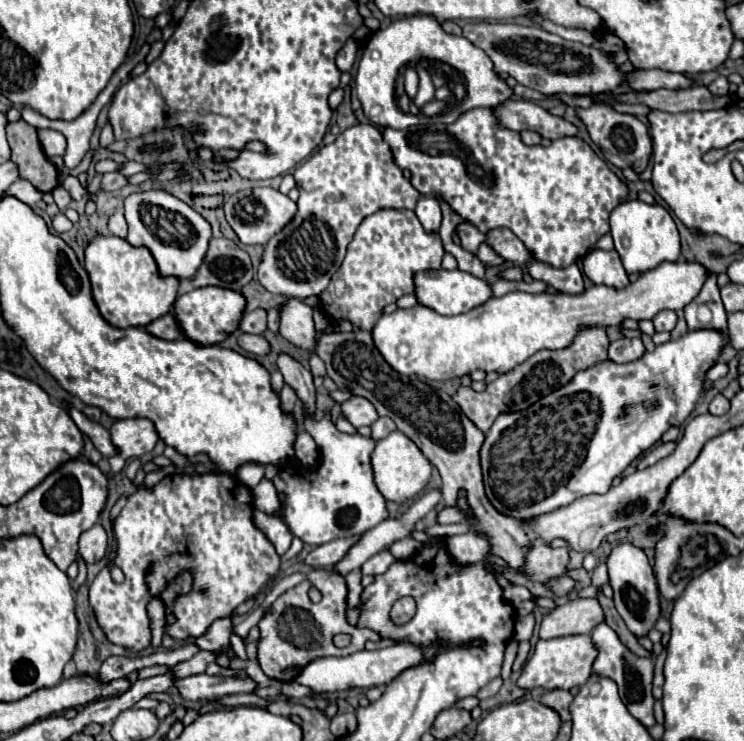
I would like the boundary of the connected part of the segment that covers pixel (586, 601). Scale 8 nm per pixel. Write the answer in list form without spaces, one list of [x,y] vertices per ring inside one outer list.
[[[576,598],[572,602],[566,602],[564,606],[554,608],[540,626],[540,638],[558,638],[558,636],[570,636],[570,634],[590,634],[596,624],[604,622],[604,610],[596,598]]]

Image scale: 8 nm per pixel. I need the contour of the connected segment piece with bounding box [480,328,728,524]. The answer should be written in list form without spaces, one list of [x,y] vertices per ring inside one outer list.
[[[704,328],[704,330],[692,330],[688,334],[684,334],[682,338],[678,340],[670,340],[666,344],[660,344],[656,346],[654,352],[646,352],[642,358],[634,360],[634,362],[628,362],[628,364],[614,364],[610,360],[604,360],[588,370],[582,370],[578,372],[572,382],[568,382],[566,386],[562,386],[560,390],[540,398],[534,406],[530,406],[528,410],[524,412],[512,412],[512,414],[500,414],[494,422],[494,426],[488,430],[486,434],[486,440],[484,440],[484,446],[482,446],[482,474],[484,474],[484,488],[486,488],[486,496],[490,500],[490,504],[498,510],[498,512],[504,512],[504,516],[512,516],[514,520],[526,524],[528,520],[536,518],[536,516],[542,516],[542,514],[548,514],[548,512],[554,512],[556,508],[562,508],[562,506],[568,506],[572,504],[574,500],[578,500],[580,496],[588,496],[588,494],[604,494],[608,492],[612,480],[616,476],[620,476],[628,464],[640,456],[640,452],[648,450],[654,442],[658,442],[662,438],[662,434],[670,428],[670,426],[680,426],[688,416],[690,412],[694,410],[698,398],[704,394],[704,382],[706,382],[706,372],[720,360],[720,352],[722,348],[728,346],[728,336],[720,330],[712,330],[712,328]]]

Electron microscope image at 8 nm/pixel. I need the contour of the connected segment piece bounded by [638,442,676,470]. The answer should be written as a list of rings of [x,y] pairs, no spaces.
[[[658,442],[658,444],[654,444],[654,446],[640,458],[640,462],[638,462],[638,470],[644,470],[644,468],[656,464],[658,460],[666,458],[668,454],[674,452],[674,448],[676,448],[676,442],[666,442],[666,444],[664,444],[664,442]]]

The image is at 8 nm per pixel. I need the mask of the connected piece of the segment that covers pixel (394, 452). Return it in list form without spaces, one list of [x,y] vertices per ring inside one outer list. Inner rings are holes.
[[[392,432],[388,438],[378,440],[376,448],[372,452],[372,468],[374,468],[374,482],[382,496],[392,502],[406,502],[412,500],[428,488],[432,480],[432,464],[430,460],[420,452],[420,448],[408,440],[402,432]]]

